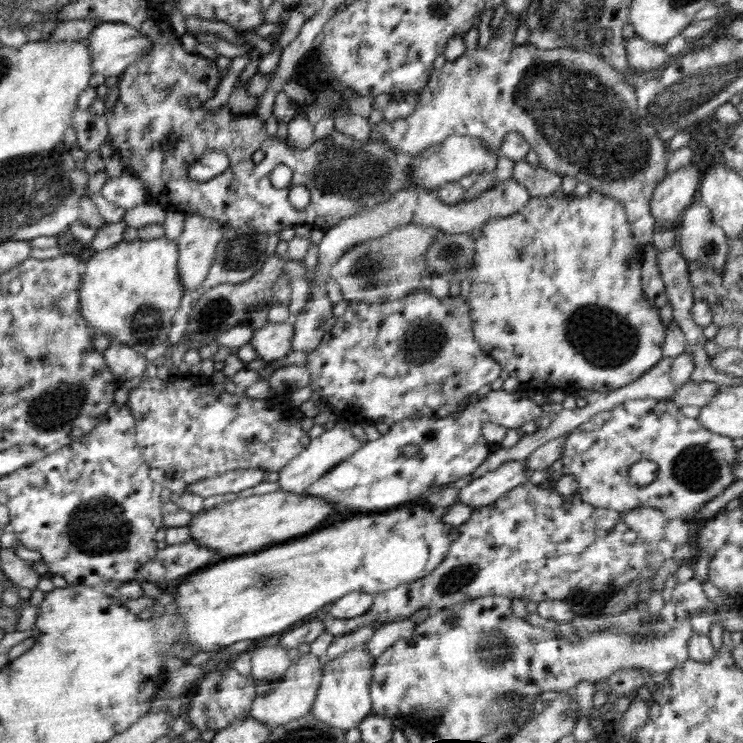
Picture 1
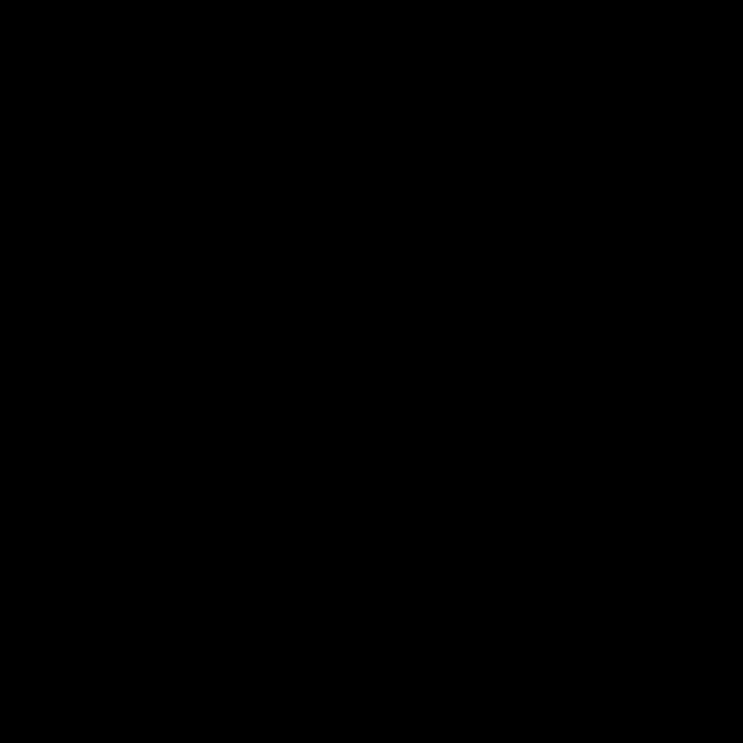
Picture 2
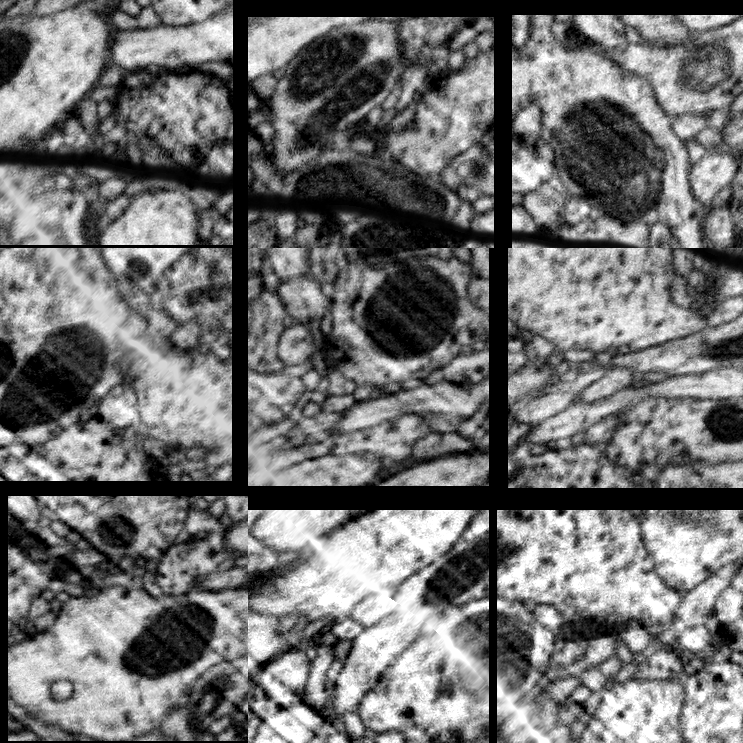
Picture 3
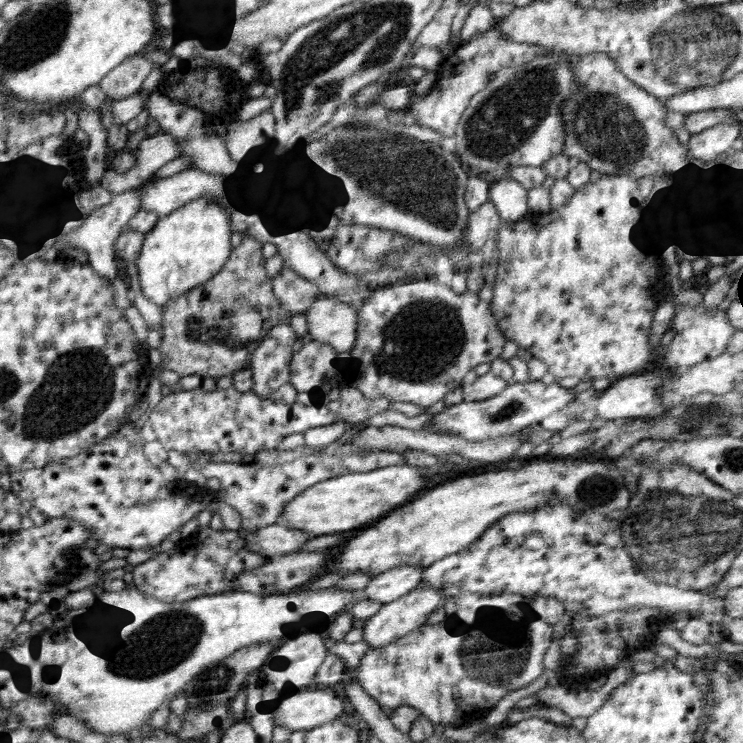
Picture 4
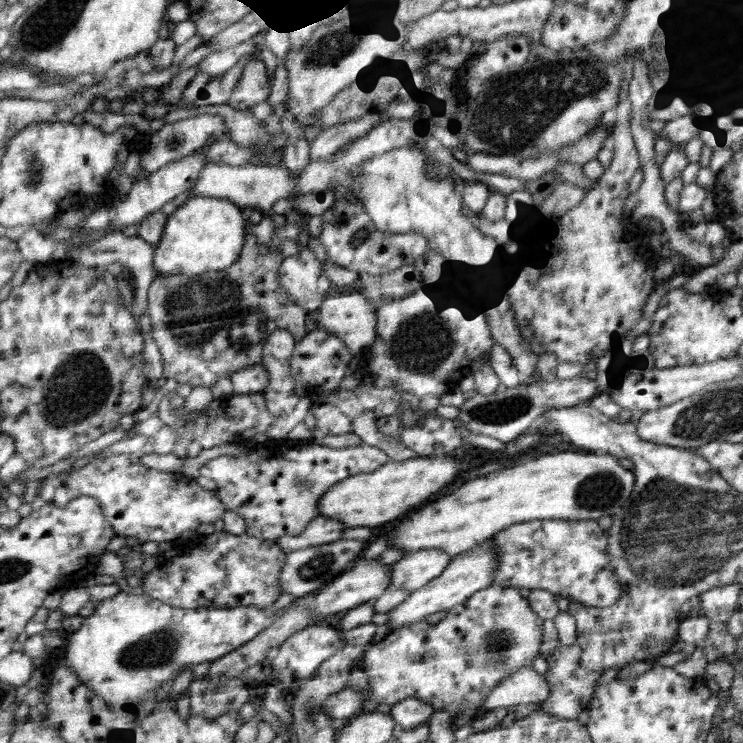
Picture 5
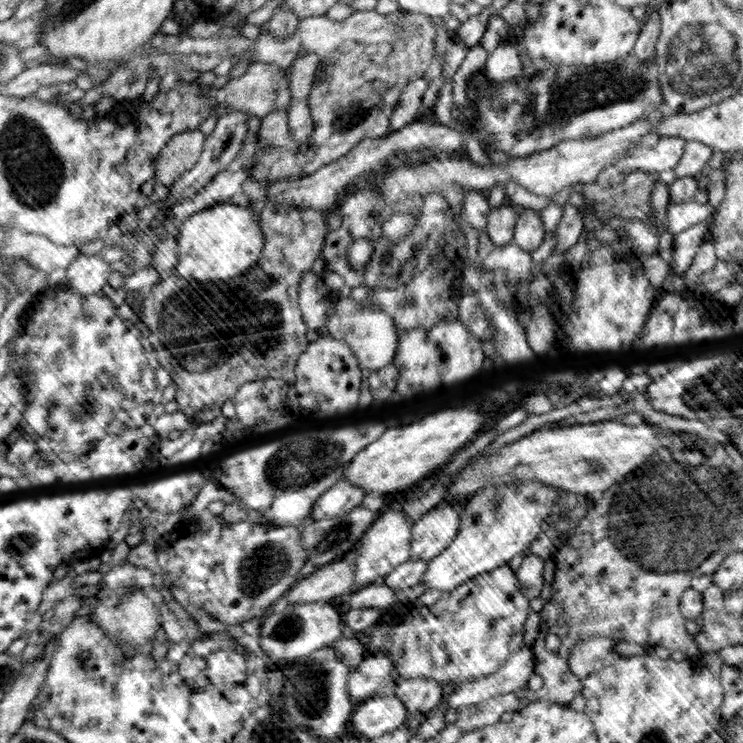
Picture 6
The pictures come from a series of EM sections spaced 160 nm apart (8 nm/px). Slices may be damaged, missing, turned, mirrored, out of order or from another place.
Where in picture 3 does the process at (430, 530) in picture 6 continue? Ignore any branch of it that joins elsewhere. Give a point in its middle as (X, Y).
(371, 611)

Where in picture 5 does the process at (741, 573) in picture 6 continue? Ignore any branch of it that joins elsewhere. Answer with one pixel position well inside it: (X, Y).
(720, 604)

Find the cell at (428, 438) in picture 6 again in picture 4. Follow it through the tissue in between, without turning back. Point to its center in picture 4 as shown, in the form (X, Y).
(343, 503)

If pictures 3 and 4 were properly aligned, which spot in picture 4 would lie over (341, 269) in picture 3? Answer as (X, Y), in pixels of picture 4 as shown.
(350, 301)

